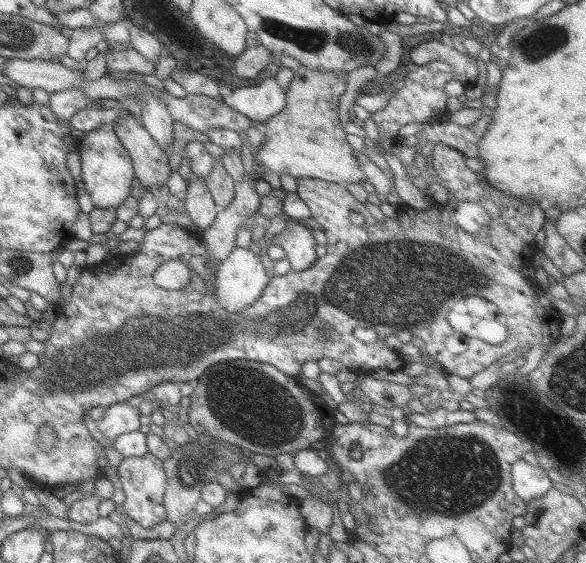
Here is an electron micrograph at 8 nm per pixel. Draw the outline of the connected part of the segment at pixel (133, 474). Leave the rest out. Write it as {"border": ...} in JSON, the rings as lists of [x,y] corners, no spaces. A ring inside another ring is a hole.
{"border":[[[150,452],[140,457],[124,458],[118,465],[118,474],[122,489],[126,494],[123,513],[144,529],[151,529],[166,520],[163,496],[167,484],[167,475],[163,469],[163,461]]]}

